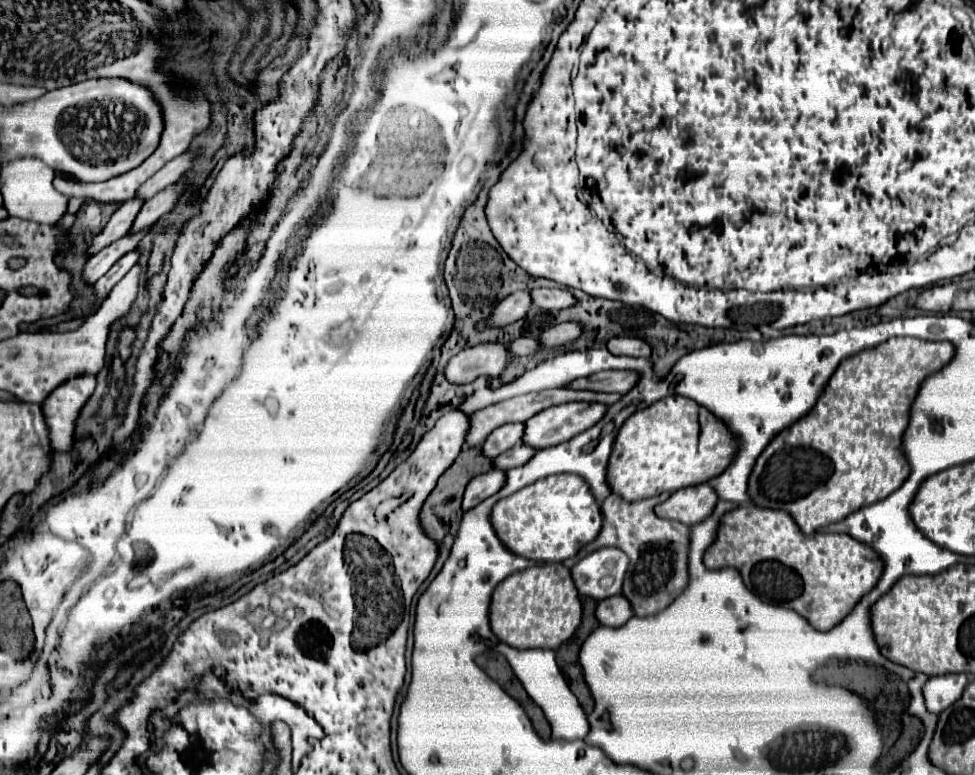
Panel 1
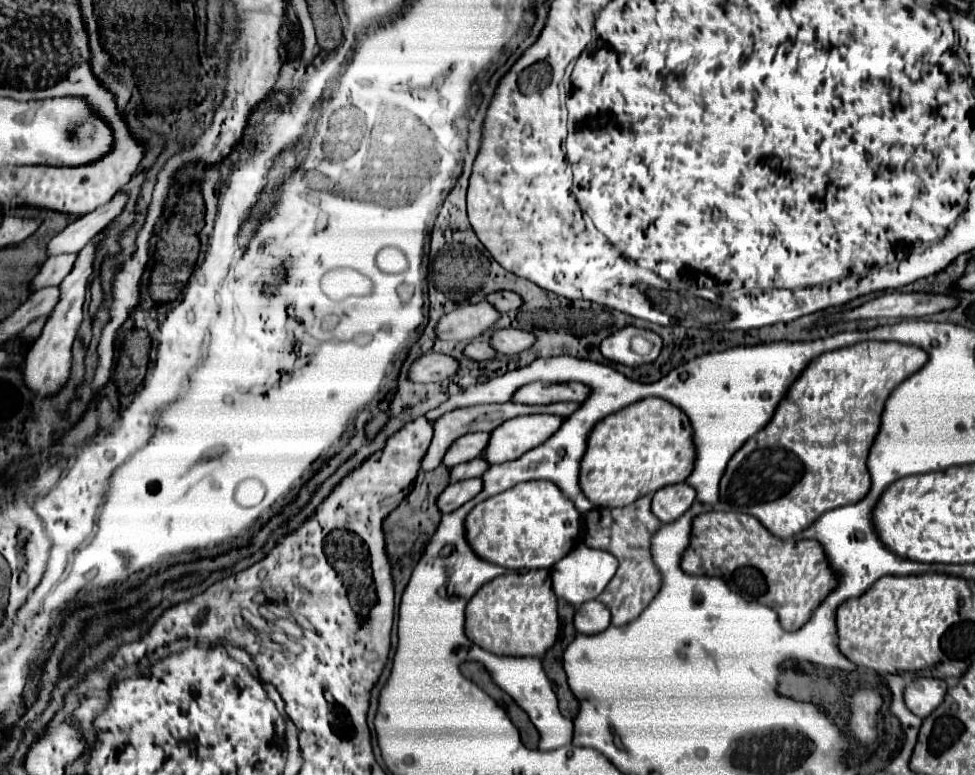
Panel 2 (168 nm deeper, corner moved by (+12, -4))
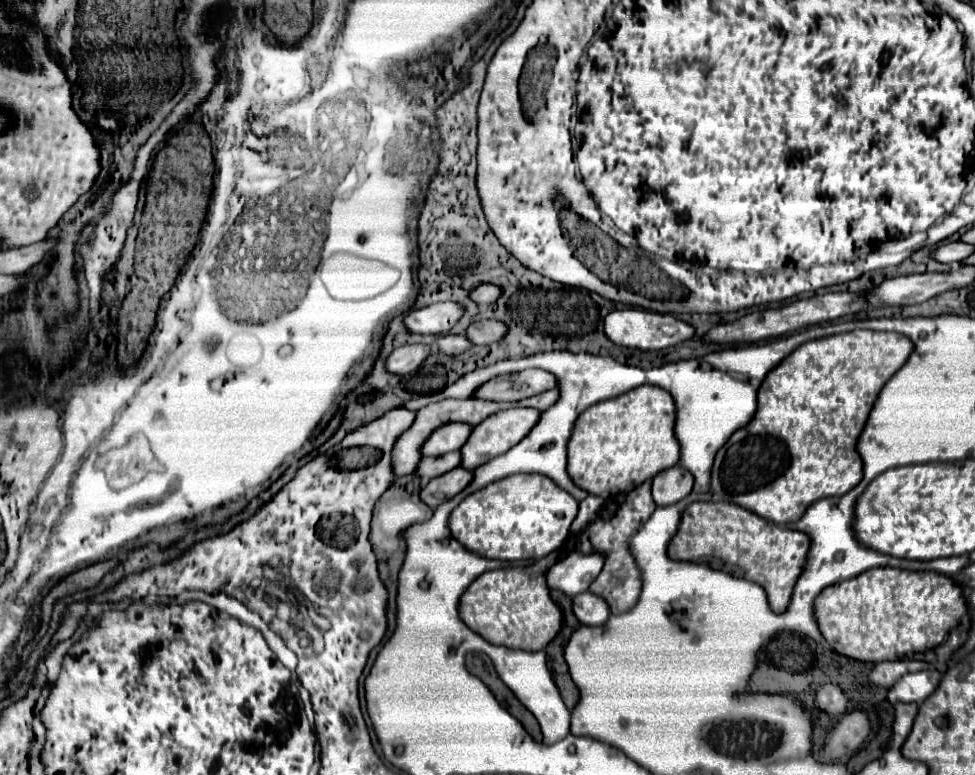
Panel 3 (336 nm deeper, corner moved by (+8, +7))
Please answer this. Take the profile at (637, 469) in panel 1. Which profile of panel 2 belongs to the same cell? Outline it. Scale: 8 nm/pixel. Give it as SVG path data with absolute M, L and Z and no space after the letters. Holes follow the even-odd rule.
M647 397L593 427L587 455L581 463L579 485L593 505L625 507L637 497L655 493L661 487L683 483L695 467L695 457L689 417L665 399Z

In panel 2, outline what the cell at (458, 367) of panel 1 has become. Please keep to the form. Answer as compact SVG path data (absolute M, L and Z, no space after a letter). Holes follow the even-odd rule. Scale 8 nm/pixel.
M427 353L417 359L409 369L409 379L415 383L437 383L453 377L459 369L459 361L443 353Z

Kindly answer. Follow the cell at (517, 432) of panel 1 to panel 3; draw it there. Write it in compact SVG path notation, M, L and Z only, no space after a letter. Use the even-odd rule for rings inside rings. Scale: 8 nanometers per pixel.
M443 424L421 446L421 456L441 456L451 450L459 450L463 442L467 442L467 436L471 434L469 424Z

